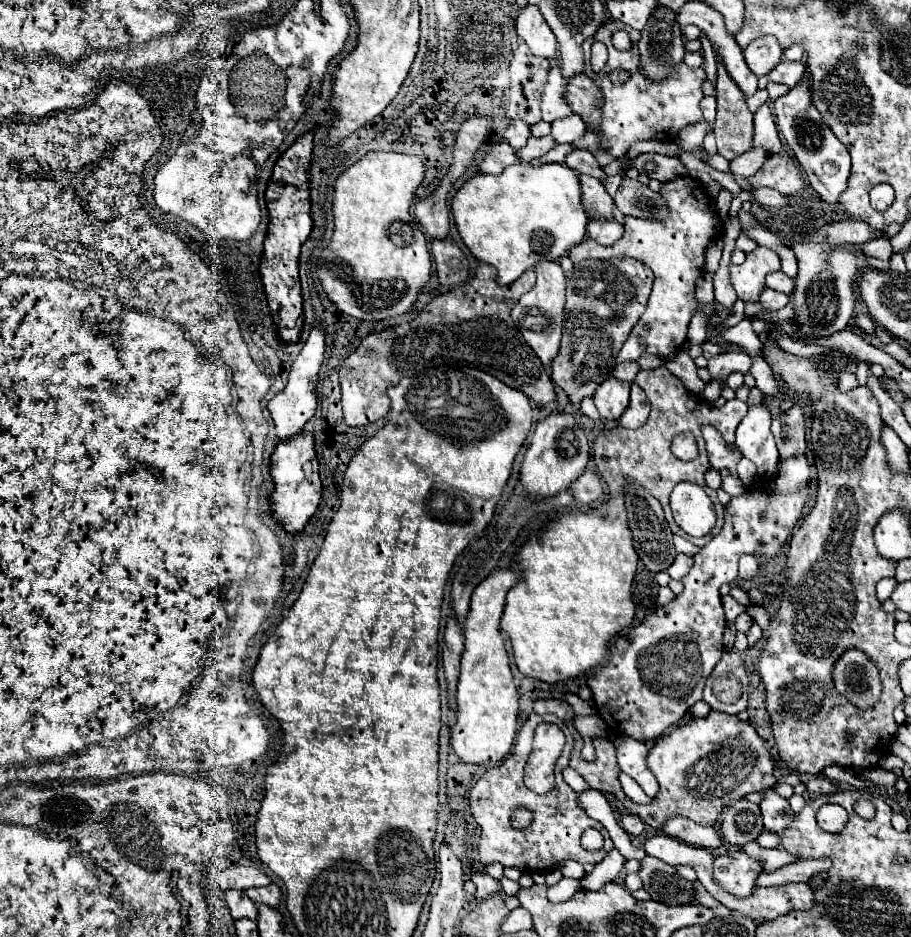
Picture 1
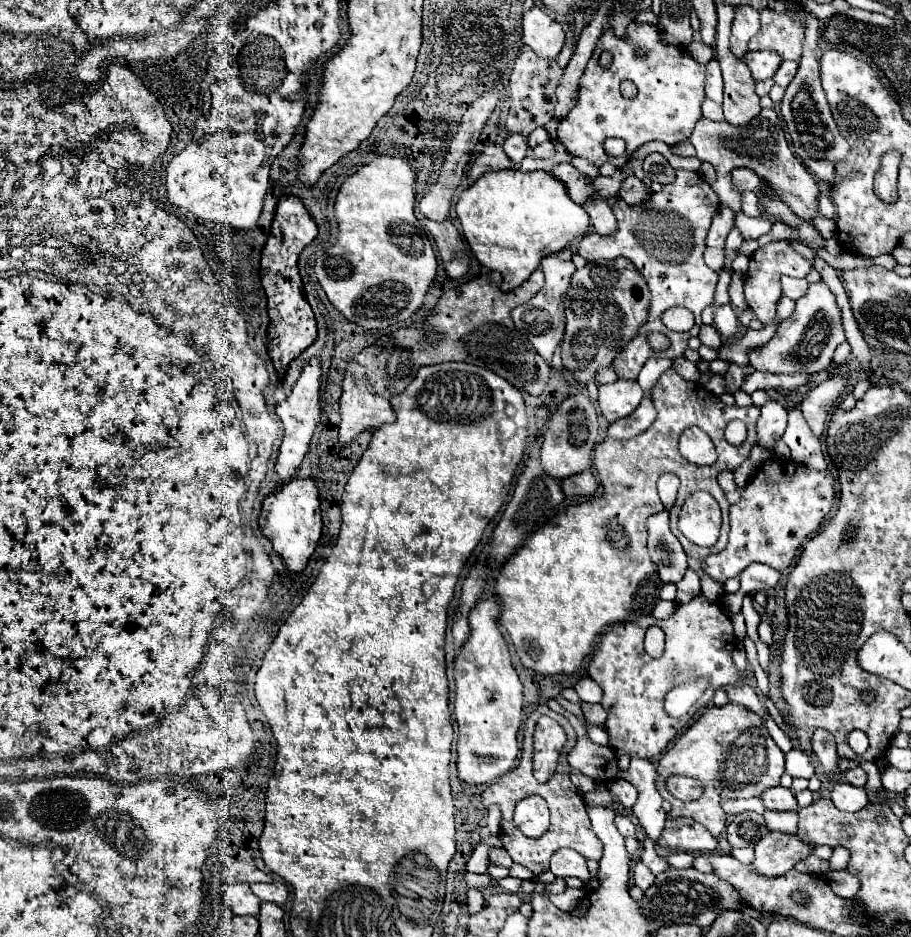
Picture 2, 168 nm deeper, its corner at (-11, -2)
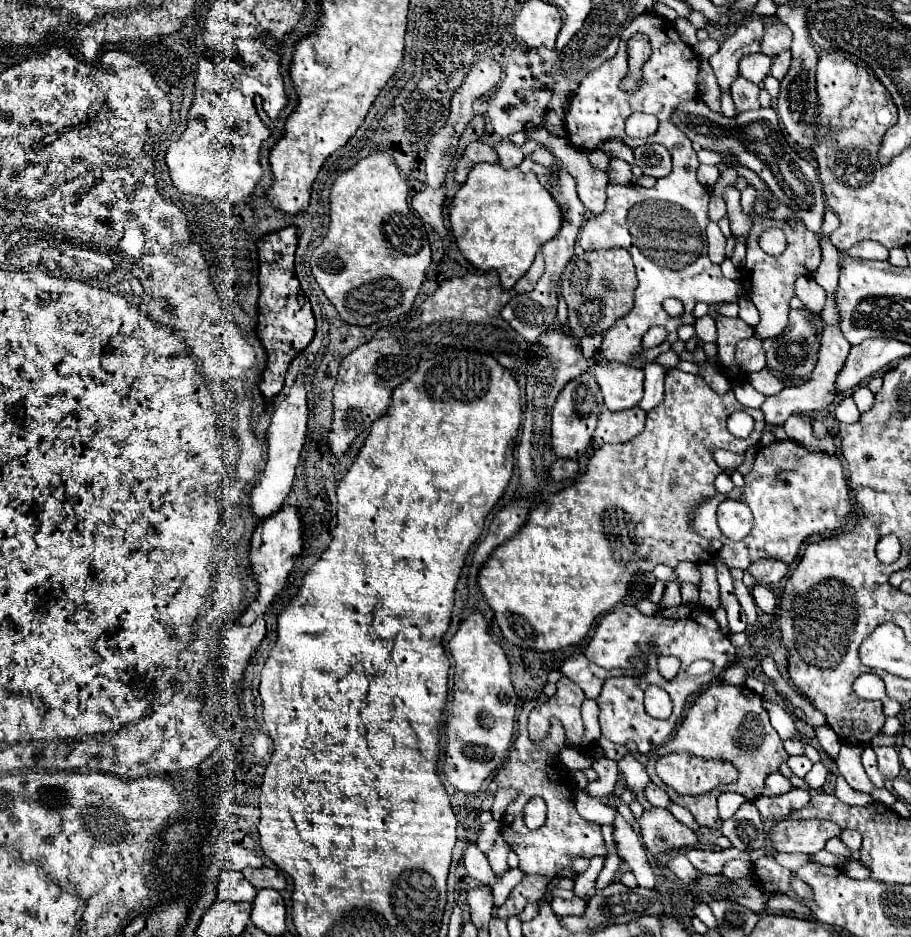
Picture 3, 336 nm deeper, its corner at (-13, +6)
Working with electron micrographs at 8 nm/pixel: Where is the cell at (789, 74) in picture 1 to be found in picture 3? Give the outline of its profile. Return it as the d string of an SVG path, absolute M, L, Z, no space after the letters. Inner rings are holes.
M782 52L782 54L778 54L778 56L774 58L774 64L772 64L770 74L772 74L776 80L782 80L782 78L786 76L788 68L790 68L790 60L792 60L790 52Z

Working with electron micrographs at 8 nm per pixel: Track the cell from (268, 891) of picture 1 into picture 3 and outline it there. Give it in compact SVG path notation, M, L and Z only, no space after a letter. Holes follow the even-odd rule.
M246 868L244 876L256 890L262 890L262 888L284 890L286 888L284 874L280 870L274 870L274 868L256 868L256 870L254 868Z

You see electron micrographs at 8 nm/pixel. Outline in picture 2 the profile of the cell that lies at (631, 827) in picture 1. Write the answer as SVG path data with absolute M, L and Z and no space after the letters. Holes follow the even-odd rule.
M616 816L616 818L614 818L614 824L616 824L616 828L618 828L618 832L620 832L622 836L636 836L636 826L630 822L630 818L626 818L626 816Z

